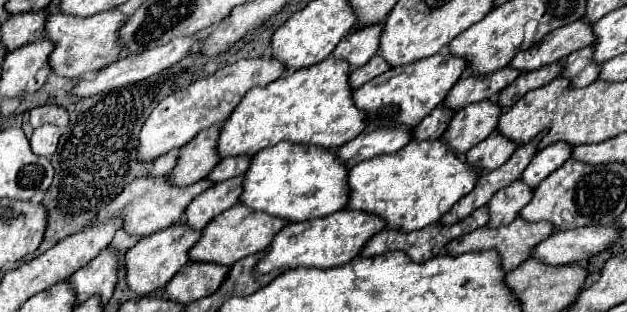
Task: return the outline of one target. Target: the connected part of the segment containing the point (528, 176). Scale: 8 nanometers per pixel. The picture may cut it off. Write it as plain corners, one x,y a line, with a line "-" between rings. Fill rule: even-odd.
552,144
546,146
544,150
540,150
532,162
528,164
528,168
522,172
520,180
524,184
528,184
530,188
536,188
552,170
560,168
568,158
570,158
572,148
568,144

